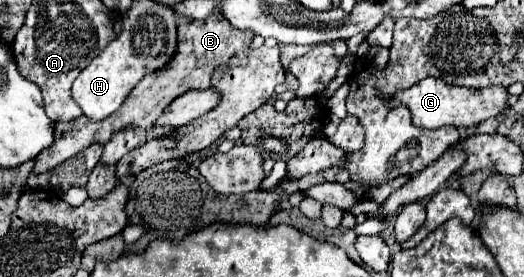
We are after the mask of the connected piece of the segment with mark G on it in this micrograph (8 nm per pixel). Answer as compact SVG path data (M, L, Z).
M422 79L420 83L412 85L406 91L396 91L390 99L390 105L404 105L410 115L412 123L426 129L438 129L444 125L454 127L476 127L478 123L486 121L488 117L494 117L502 113L508 105L508 91L502 87L486 87L486 89L462 89L456 85L448 85L444 79Z

